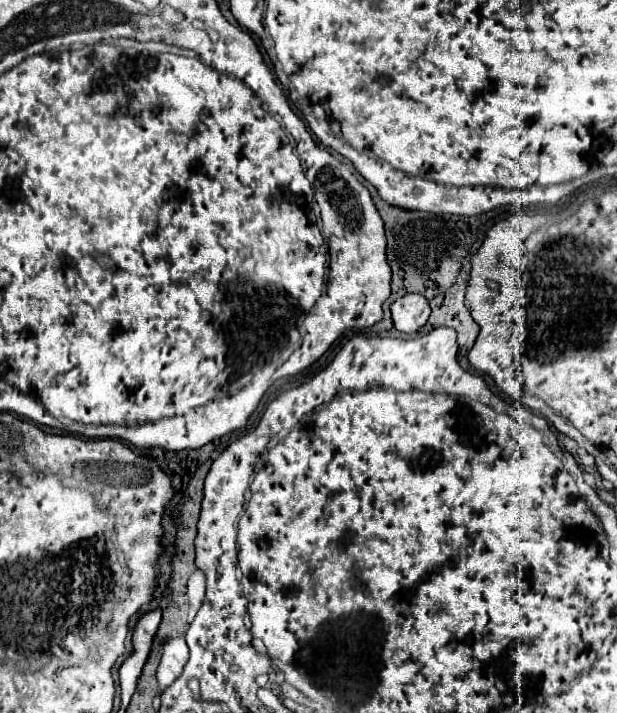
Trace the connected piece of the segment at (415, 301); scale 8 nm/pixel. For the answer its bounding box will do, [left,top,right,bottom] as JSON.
[390,293,430,333]

